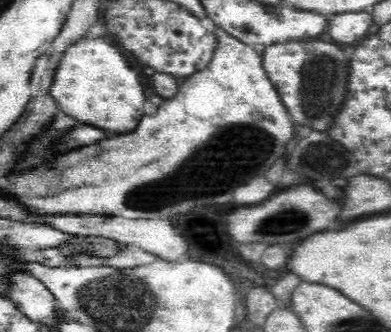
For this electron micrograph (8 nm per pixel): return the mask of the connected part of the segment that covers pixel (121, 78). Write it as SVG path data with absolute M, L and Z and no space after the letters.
M101 32L81 38L66 49L50 92L66 115L80 120L82 124L116 134L136 129L141 118L146 116L142 107L146 102L146 94L138 72L126 62L126 55L120 53L114 43L106 41Z

